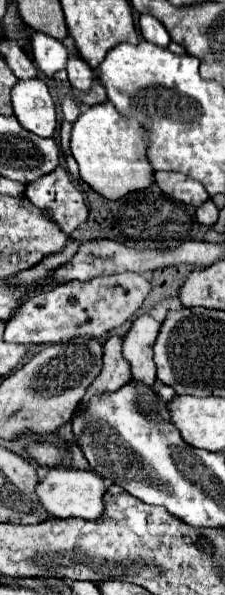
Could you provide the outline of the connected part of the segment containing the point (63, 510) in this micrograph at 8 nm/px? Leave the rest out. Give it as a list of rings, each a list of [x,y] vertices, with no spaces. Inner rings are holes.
[[[48,469],[44,479],[38,483],[36,493],[40,497],[40,503],[44,509],[58,519],[68,519],[68,517],[82,517],[82,519],[98,519],[102,515],[102,497],[106,493],[106,483],[102,477],[98,477],[94,471],[82,471],[82,469]]]

